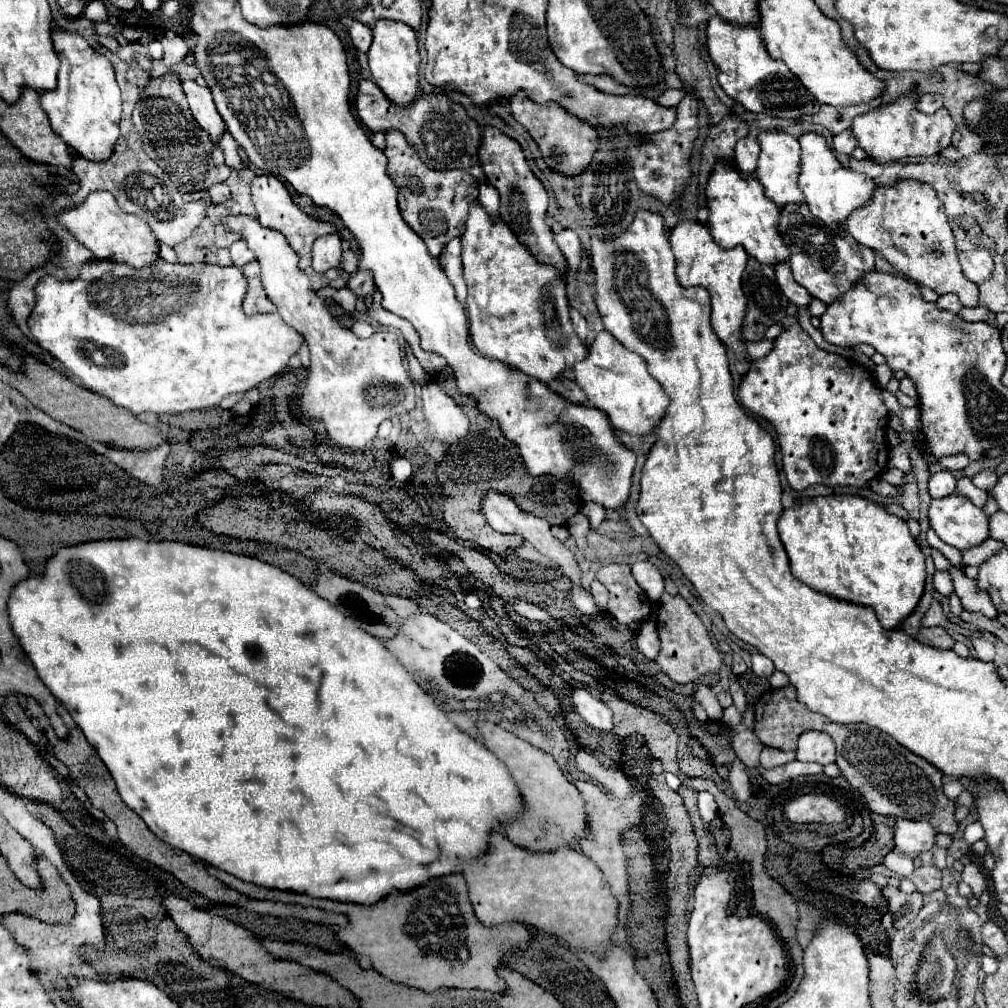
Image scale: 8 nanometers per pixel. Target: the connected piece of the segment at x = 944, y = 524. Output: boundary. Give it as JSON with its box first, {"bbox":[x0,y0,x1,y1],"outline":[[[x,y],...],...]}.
{"bbox":[929,495,989,549],"outline":[[[963,495],[933,499],[929,525],[945,543],[957,549],[973,547],[989,537],[989,521],[983,509],[975,507],[971,499]]]}

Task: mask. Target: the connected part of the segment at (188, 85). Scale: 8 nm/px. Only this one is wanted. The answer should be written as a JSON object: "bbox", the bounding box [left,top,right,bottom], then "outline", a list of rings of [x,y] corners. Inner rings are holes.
{"bbox":[181,81,225,165],"outline":[[[181,81],[181,87],[187,95],[191,113],[197,119],[199,127],[209,133],[209,139],[211,139],[211,145],[213,145],[213,149],[211,149],[213,163],[215,165],[225,165],[225,155],[223,155],[223,149],[219,147],[219,141],[225,133],[225,123],[215,109],[211,91],[207,87],[197,85],[195,81]]]}

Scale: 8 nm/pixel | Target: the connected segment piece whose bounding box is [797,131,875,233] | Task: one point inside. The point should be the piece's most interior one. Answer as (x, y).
(832, 191)

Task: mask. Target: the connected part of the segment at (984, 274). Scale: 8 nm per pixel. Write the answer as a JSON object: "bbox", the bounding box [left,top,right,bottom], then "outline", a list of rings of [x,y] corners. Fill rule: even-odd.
{"bbox":[959,251,993,283],"outline":[[[963,251],[959,253],[959,263],[963,273],[973,281],[973,283],[983,283],[993,275],[993,257],[987,251]]]}

